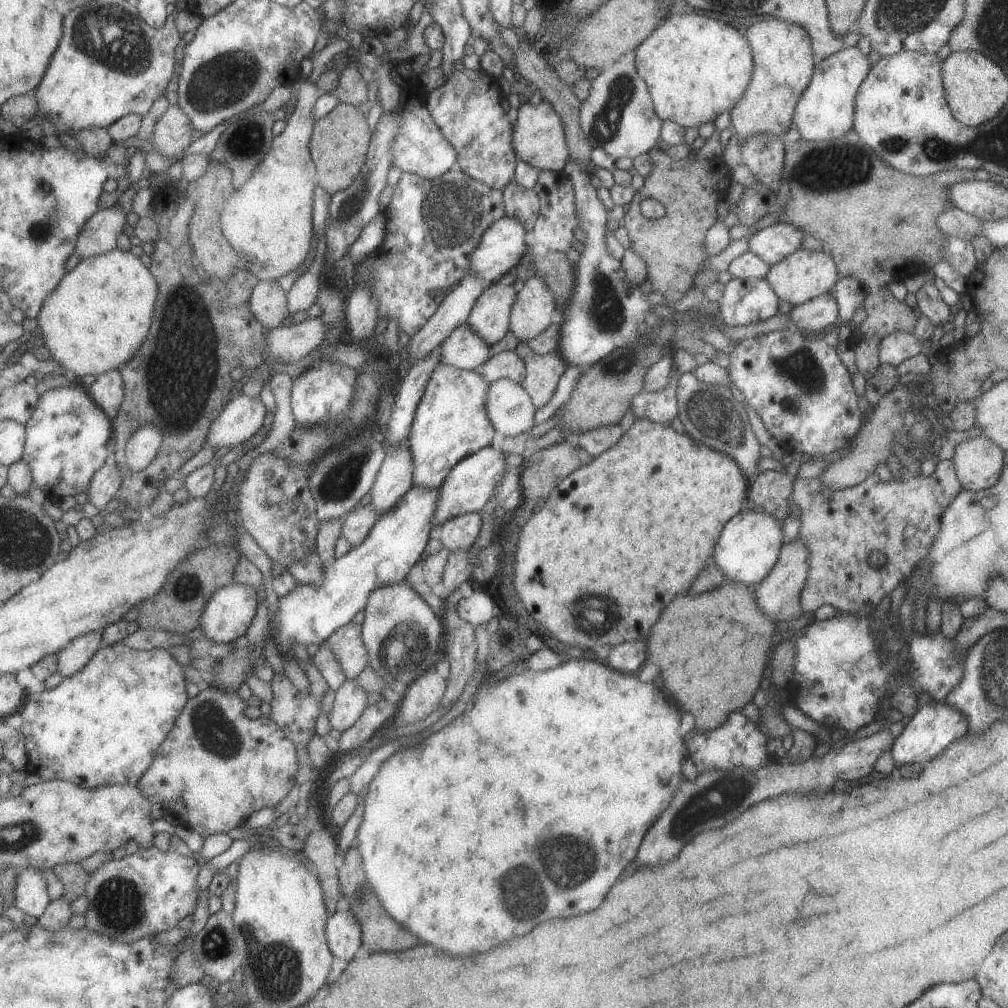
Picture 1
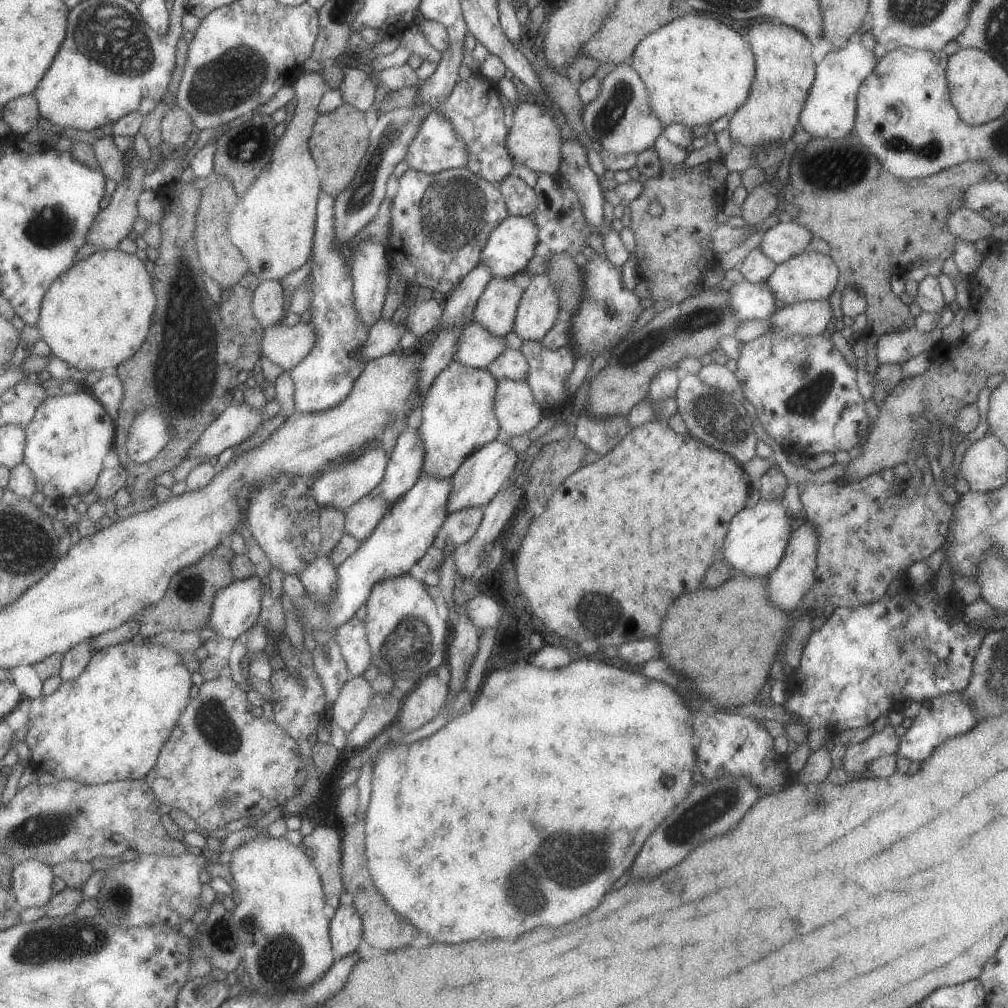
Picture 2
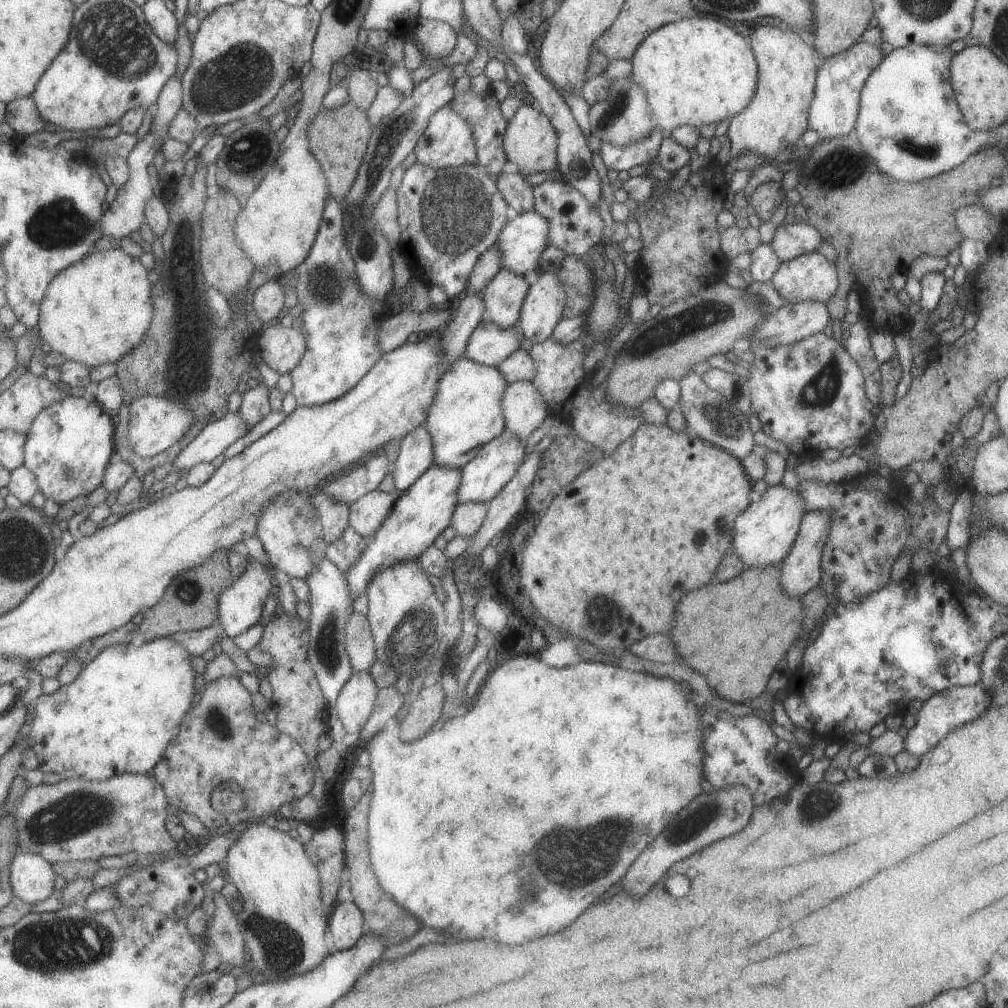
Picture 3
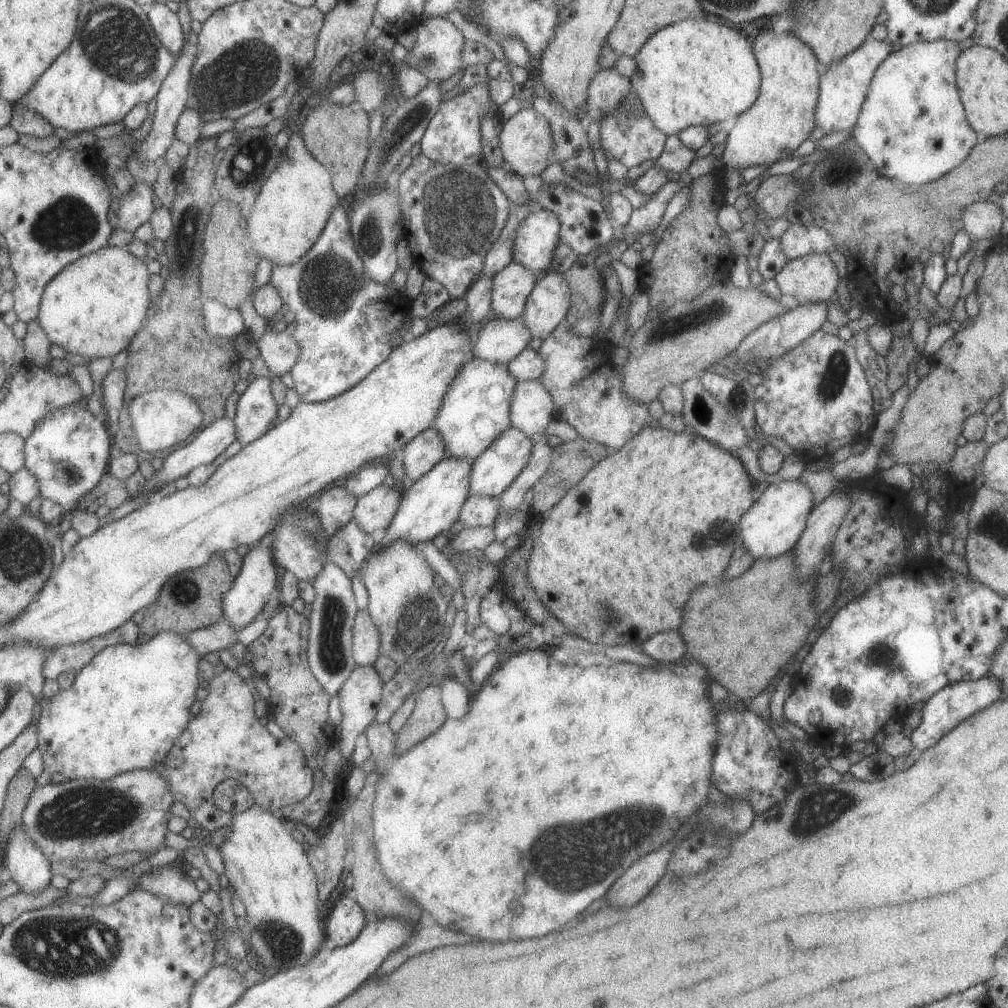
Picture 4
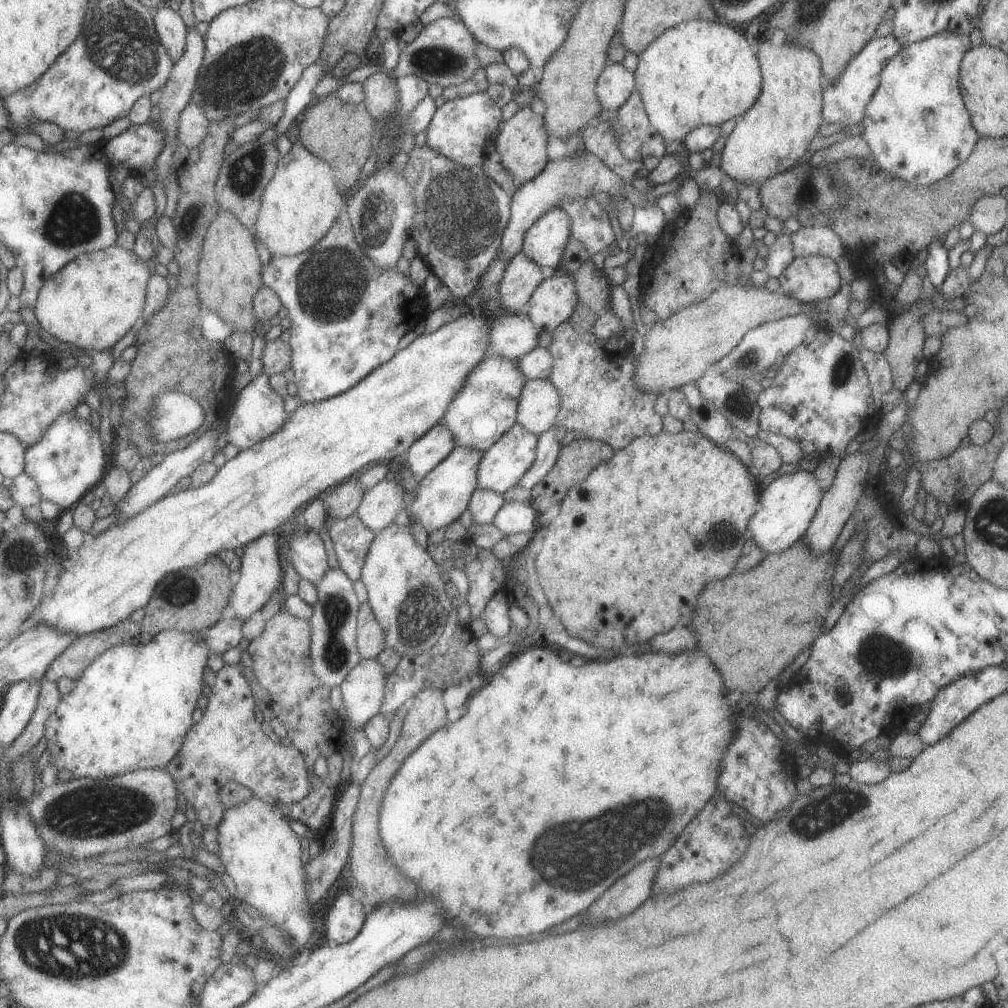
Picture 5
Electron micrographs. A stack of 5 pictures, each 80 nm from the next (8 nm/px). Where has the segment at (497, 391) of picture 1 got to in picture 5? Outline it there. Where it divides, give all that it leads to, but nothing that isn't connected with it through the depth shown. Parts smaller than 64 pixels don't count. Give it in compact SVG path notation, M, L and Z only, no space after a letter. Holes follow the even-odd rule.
M527 379L517 398L516 423L537 436L552 429L560 410L560 398L545 379Z

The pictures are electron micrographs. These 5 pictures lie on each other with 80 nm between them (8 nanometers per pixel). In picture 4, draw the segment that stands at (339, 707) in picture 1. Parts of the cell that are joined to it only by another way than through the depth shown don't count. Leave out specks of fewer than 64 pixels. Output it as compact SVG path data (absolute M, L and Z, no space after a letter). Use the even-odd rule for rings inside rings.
M356 665L341 685L341 688L336 692L340 703L340 712L342 713L339 727L340 737L336 741L336 746L340 750L343 762L350 760L351 753L355 748L355 738L357 738L357 735L364 732L367 725L375 718L382 695L382 683L373 665Z

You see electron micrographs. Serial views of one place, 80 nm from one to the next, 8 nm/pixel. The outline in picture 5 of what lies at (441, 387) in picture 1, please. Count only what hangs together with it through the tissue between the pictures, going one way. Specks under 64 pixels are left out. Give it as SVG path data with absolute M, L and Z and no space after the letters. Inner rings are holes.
M487 354L469 370L439 423L449 430L456 447L465 446L483 453L516 423L517 398L525 382L515 360Z

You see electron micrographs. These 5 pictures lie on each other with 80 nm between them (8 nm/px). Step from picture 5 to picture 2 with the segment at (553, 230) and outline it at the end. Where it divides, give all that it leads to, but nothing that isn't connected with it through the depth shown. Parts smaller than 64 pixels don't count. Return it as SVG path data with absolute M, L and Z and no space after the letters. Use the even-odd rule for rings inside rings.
M507 215L490 233L481 249L480 260L492 272L493 277L513 277L526 270L528 262L534 257L533 248L538 242L538 228L531 216L514 217Z

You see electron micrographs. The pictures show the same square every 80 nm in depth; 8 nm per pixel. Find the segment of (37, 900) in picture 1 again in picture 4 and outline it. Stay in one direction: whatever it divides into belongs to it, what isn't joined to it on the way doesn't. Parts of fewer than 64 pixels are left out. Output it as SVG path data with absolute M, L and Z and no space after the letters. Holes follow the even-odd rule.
M23 827L19 828L6 844L2 862L24 893L46 890L55 874L53 863L45 856L44 850L29 838Z

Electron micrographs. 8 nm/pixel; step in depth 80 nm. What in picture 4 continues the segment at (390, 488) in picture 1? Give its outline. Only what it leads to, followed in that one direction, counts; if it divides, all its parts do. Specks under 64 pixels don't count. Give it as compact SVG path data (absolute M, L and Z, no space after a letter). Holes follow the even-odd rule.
M431 427L414 436L399 455L409 484L445 458L446 450L441 435Z

